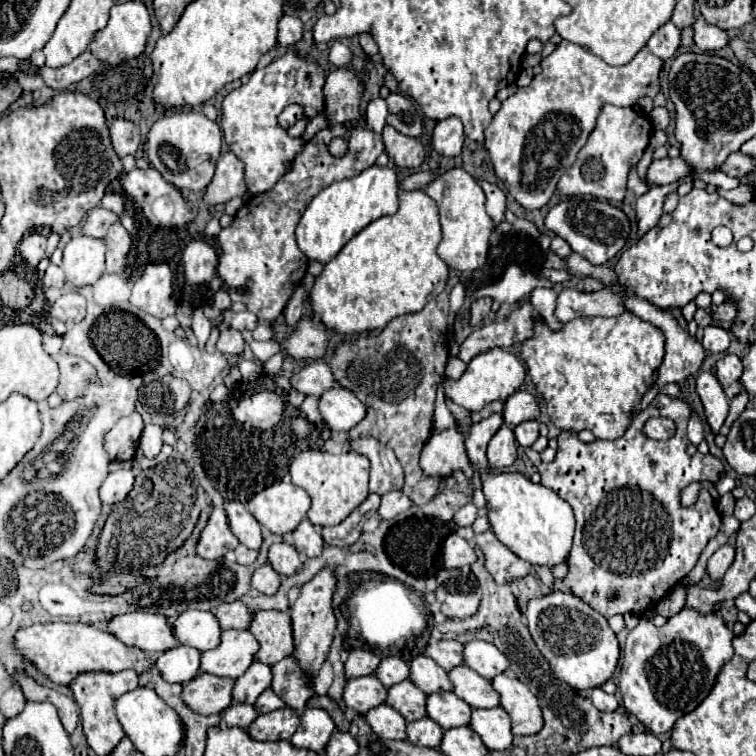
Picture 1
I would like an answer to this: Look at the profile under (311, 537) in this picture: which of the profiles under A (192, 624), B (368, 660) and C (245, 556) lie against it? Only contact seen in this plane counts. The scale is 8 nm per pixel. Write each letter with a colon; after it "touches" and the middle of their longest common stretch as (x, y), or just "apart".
A: apart
B: apart
C: apart

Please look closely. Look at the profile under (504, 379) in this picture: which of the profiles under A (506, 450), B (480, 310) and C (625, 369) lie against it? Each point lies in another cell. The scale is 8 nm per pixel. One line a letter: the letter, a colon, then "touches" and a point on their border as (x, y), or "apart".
A: apart
B: apart
C: touches (524, 366)

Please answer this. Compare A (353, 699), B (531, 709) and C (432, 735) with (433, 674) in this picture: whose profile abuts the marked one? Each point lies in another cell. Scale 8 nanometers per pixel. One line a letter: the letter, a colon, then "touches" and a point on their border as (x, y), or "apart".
A: apart
B: apart
C: apart

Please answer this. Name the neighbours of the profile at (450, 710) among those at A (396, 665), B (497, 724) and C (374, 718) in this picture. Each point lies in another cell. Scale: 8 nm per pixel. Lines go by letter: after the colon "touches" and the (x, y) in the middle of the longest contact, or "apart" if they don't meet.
A: apart
B: touches (470, 716)
C: apart

